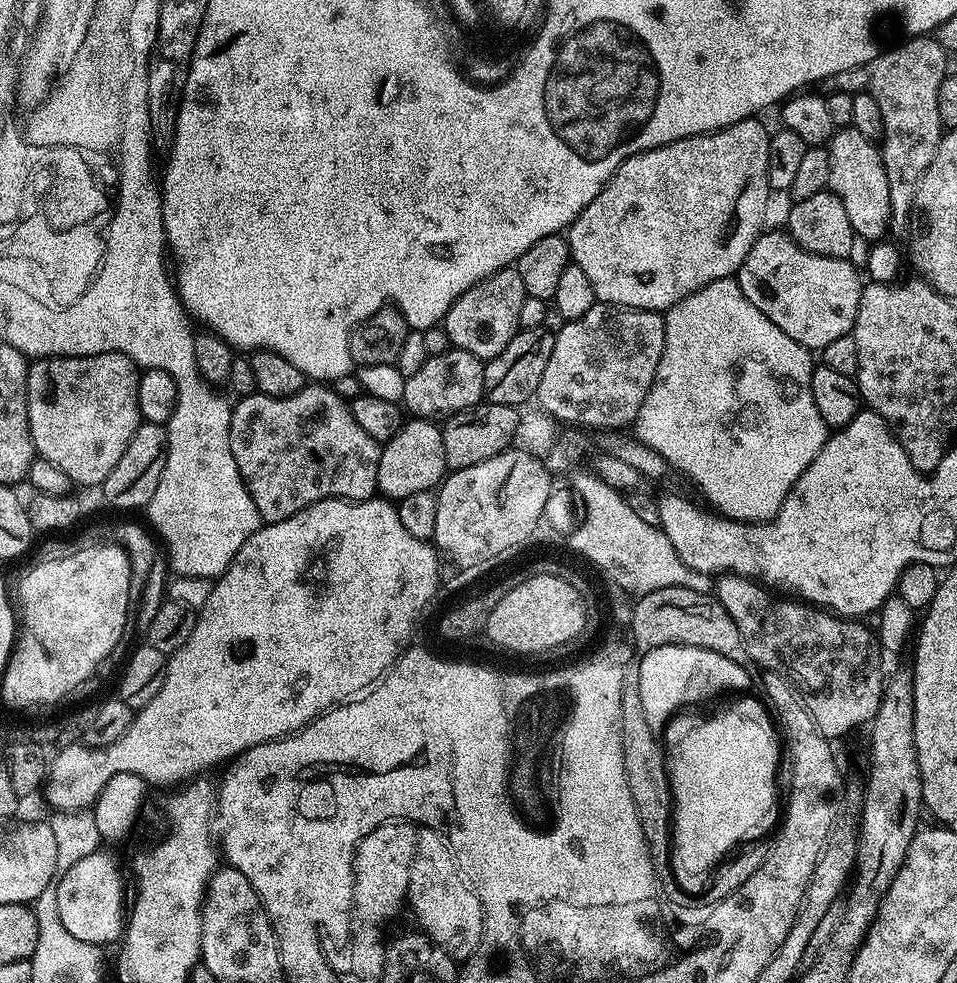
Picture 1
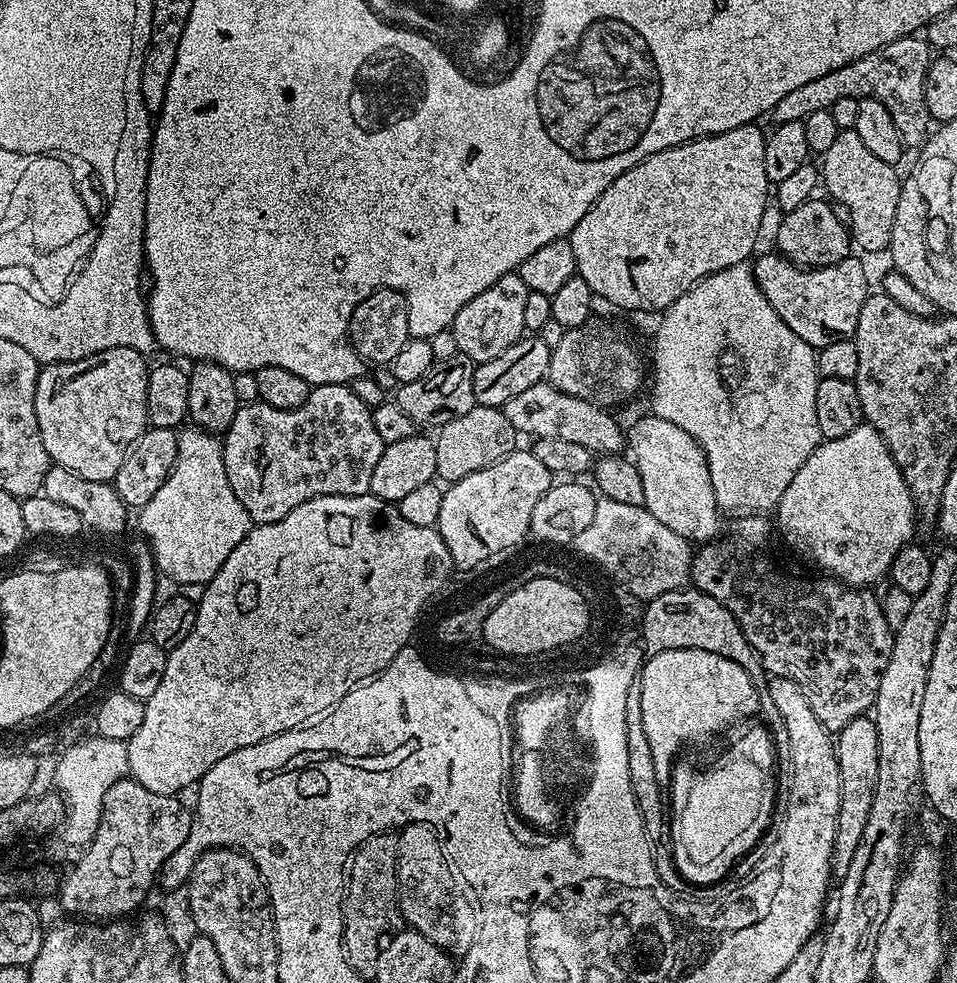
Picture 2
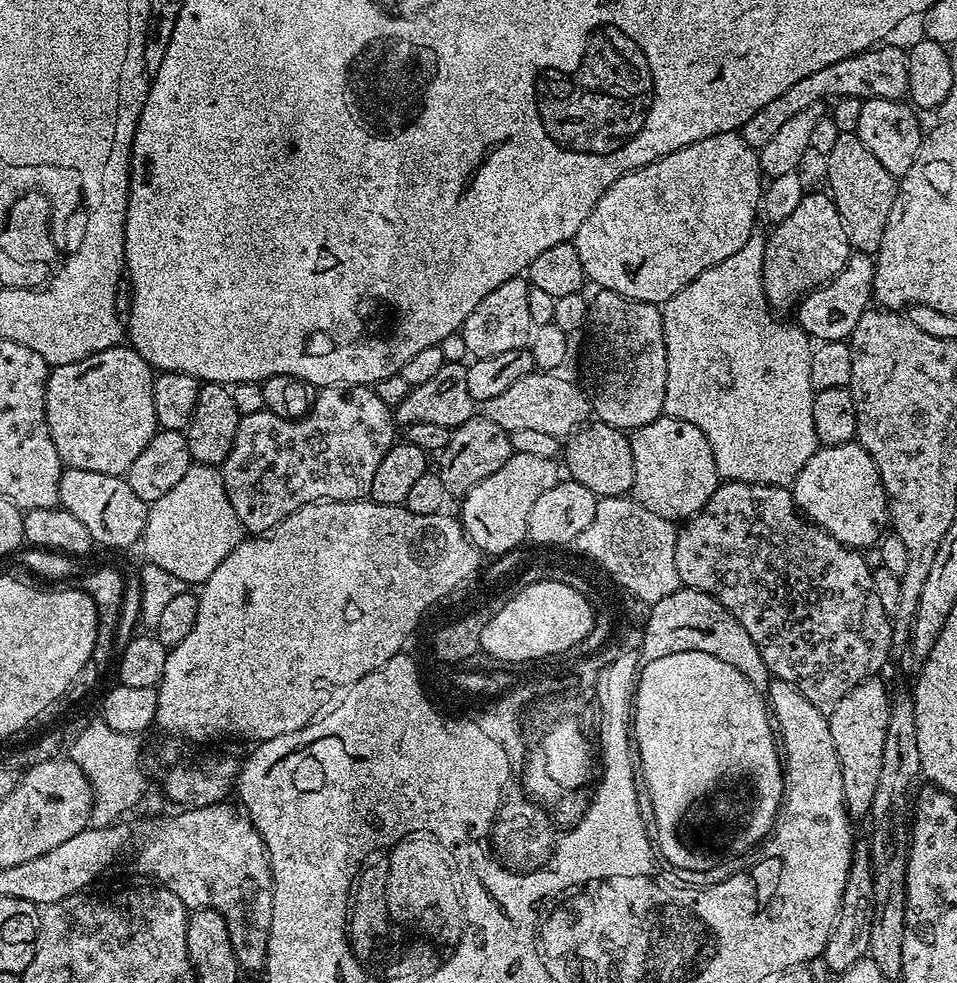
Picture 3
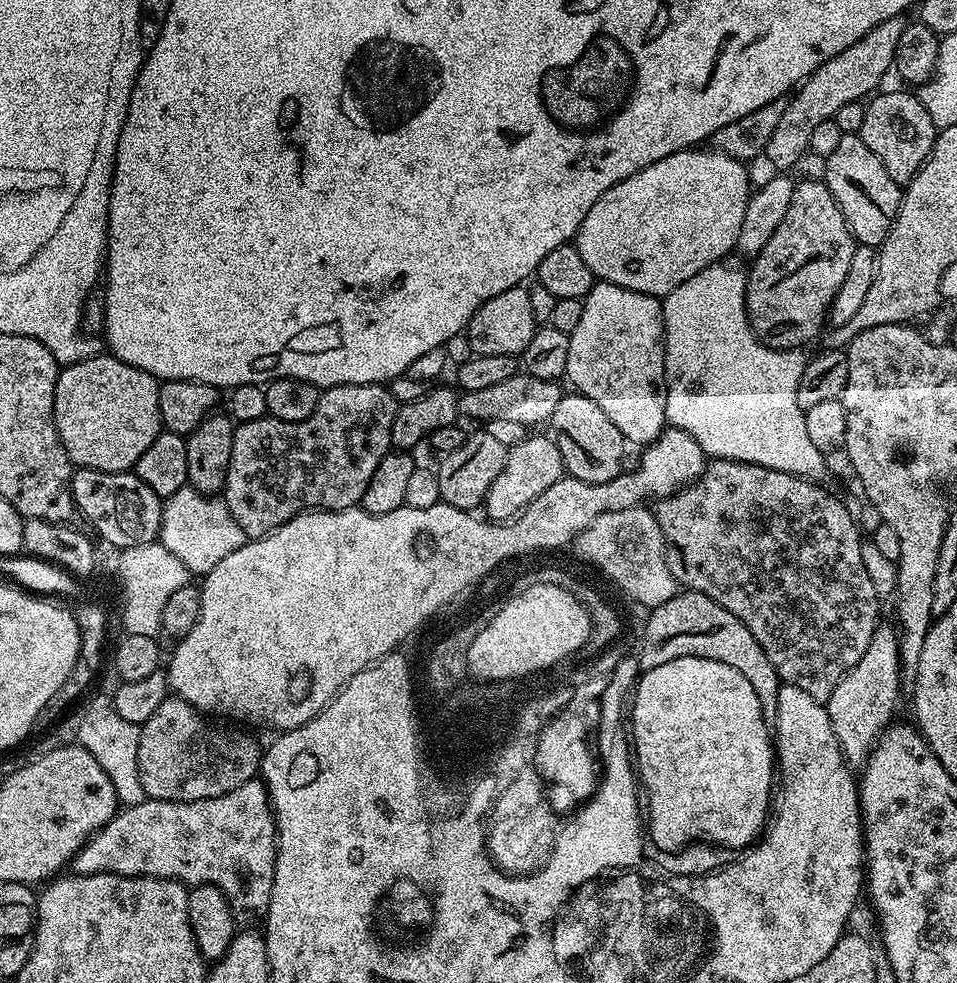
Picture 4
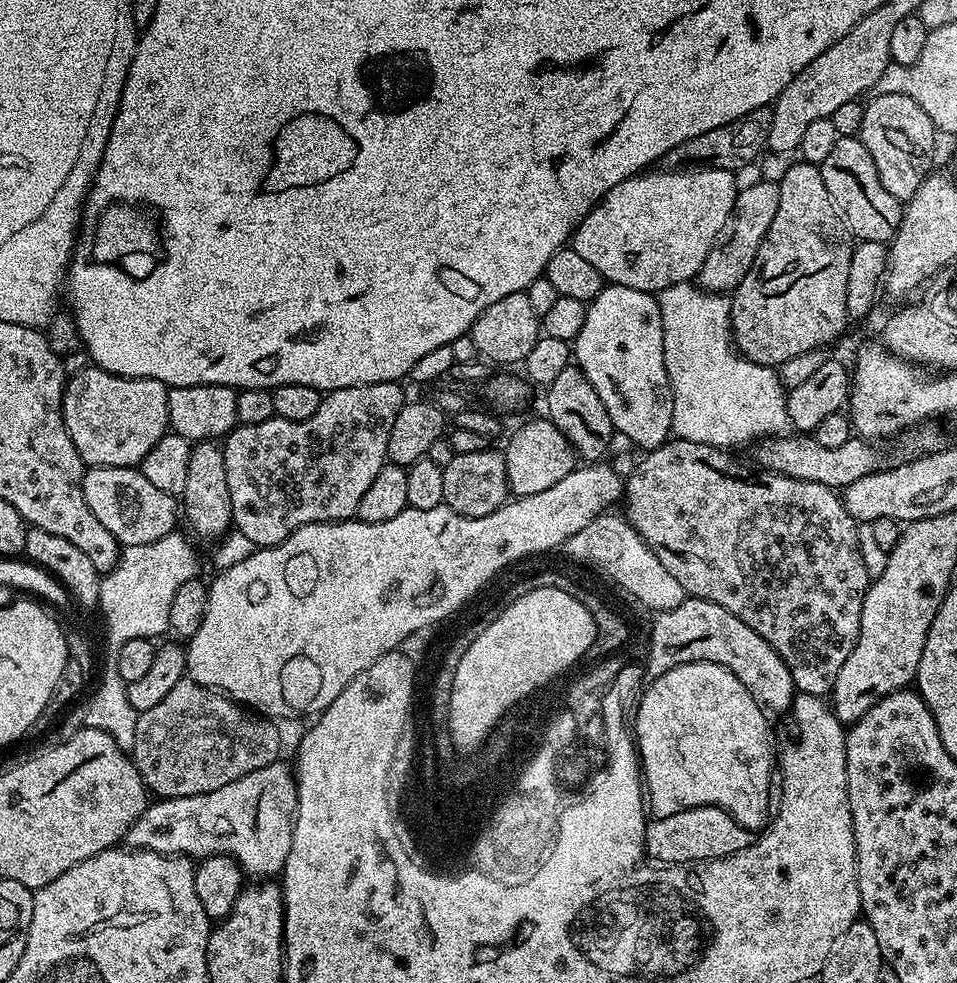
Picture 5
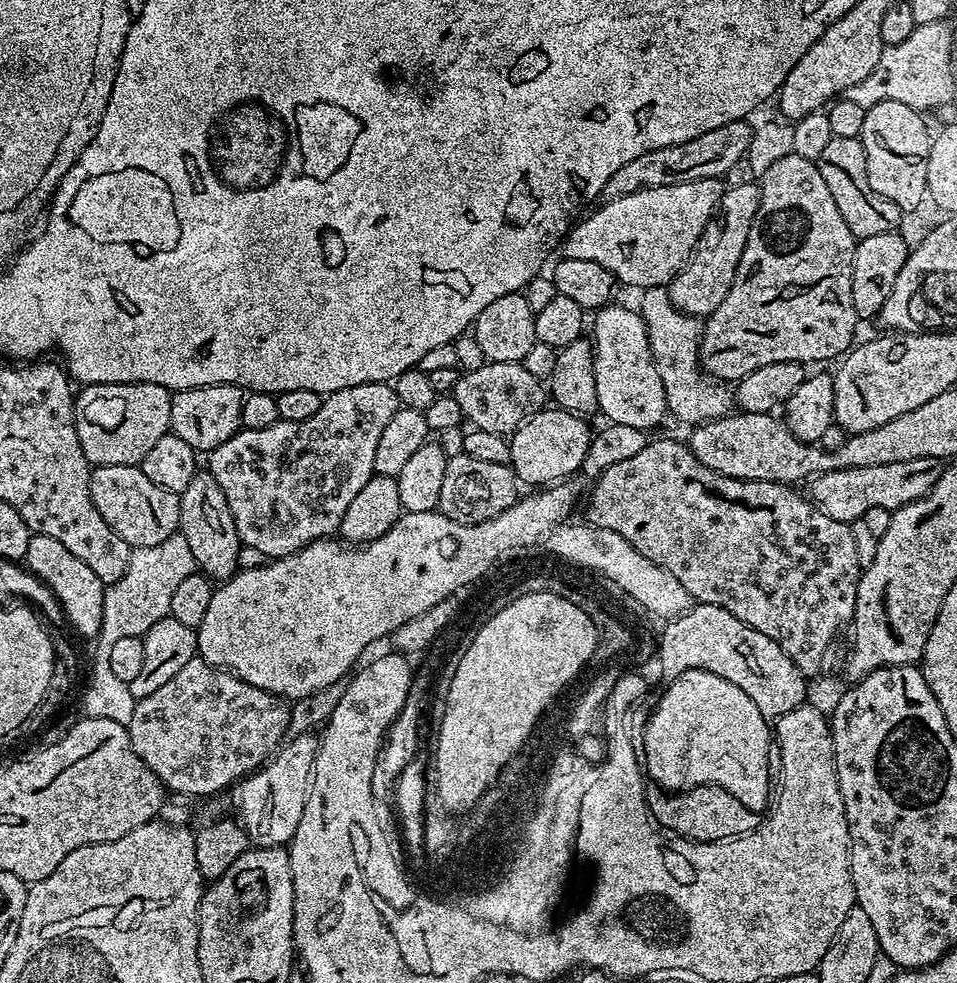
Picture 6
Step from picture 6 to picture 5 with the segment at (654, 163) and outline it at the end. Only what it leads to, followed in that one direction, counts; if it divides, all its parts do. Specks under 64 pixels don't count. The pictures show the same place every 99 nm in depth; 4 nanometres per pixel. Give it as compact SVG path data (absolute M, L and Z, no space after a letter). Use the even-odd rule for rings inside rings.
M759 108L734 122L726 122L726 126L714 126L714 130L698 134L698 138L690 138L674 146L674 150L660 159L659 167L664 170L684 170L689 166L707 166L733 174L739 173L739 168L746 167L756 155L755 160L765 151L771 121L771 111L768 108Z

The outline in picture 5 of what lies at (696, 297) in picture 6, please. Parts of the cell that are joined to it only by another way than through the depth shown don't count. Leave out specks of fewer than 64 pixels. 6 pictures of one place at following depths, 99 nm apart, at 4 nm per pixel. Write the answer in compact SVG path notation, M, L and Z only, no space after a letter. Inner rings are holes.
M756 178L753 184L739 189L732 207L730 231L723 242L706 254L706 262L702 262L702 270L698 277L699 287L706 292L731 294L746 278L746 270L754 266L754 254L758 254L758 246L762 246L762 238L766 238L766 230L770 230L770 222L774 222L774 210L778 210L779 183Z

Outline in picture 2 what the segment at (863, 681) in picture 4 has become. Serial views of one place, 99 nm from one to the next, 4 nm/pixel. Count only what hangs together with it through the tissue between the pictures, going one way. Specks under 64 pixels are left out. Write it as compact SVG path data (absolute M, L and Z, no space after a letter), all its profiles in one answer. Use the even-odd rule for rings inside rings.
M865 714L854 718L835 737L838 758L838 818L834 826L834 848L832 850L832 875L841 878L849 869L858 842L866 831L866 821L870 818L870 806L874 806L874 786L878 782L878 730L876 721Z

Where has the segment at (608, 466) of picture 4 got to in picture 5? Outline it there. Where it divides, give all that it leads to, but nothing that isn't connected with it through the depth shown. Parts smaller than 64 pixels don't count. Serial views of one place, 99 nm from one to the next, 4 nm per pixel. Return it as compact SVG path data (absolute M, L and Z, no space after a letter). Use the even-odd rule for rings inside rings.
M569 366L558 373L558 378L546 386L548 392L547 419L552 421L558 430L572 444L577 457L584 462L600 462L605 459L608 446L614 437L614 429L610 414L606 414L606 406L602 406L602 398L594 391L594 386L586 378L586 374L575 366Z

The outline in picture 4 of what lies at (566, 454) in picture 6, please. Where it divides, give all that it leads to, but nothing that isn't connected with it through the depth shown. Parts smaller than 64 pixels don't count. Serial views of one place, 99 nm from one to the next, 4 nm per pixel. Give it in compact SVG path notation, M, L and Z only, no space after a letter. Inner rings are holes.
M528 434L517 445L509 447L506 466L498 478L494 478L494 486L490 486L488 497L484 499L482 508L487 519L493 522L508 522L520 515L525 508L537 500L554 482L565 475L562 454L558 450L555 439L551 435L534 436Z

